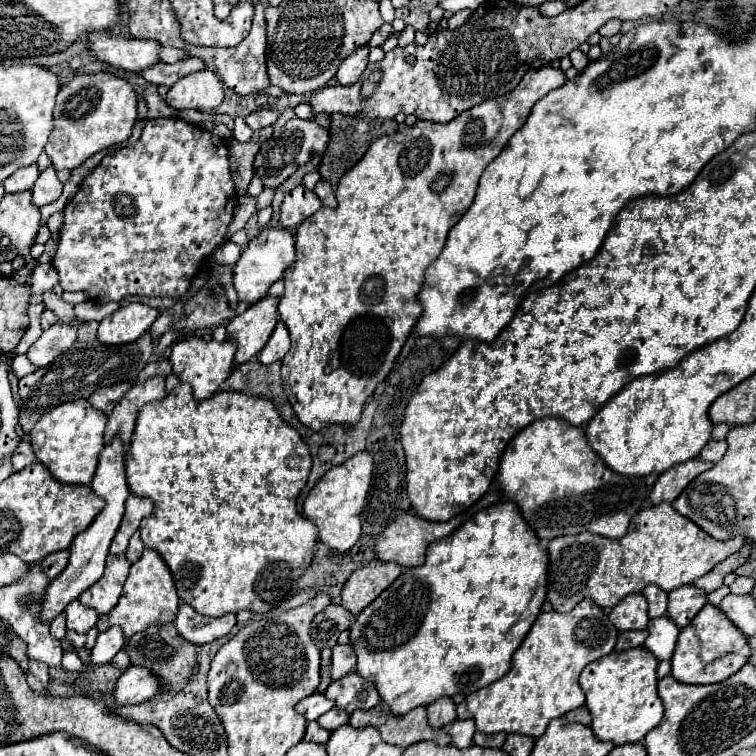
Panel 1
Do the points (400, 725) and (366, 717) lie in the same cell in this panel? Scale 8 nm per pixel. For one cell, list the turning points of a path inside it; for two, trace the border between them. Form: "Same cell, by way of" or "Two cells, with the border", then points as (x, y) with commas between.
Same cell, by way of (390, 718)

